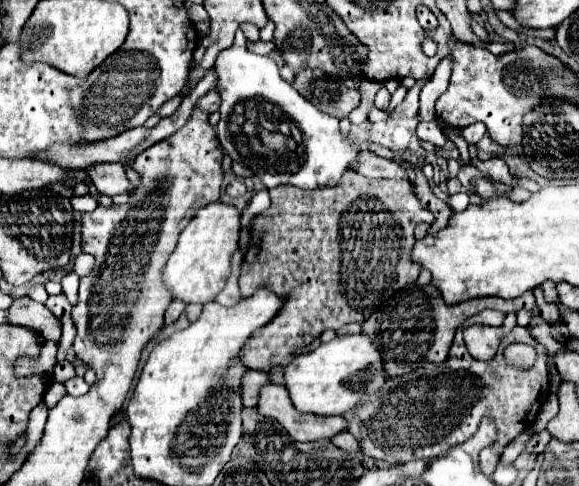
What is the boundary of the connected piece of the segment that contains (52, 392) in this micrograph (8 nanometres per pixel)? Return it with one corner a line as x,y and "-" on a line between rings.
54,382
54,384
46,390
44,402
46,402
46,406
48,406
48,408
52,408
52,406
56,406
56,402
58,402
62,396
66,396
66,388
64,388
64,384

